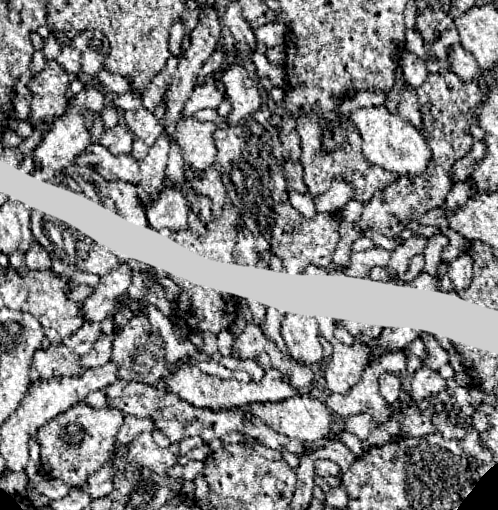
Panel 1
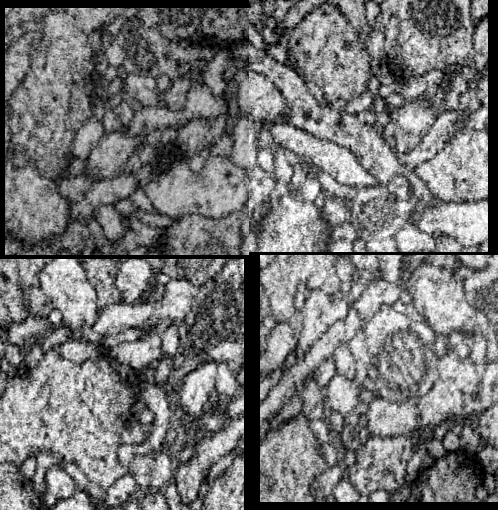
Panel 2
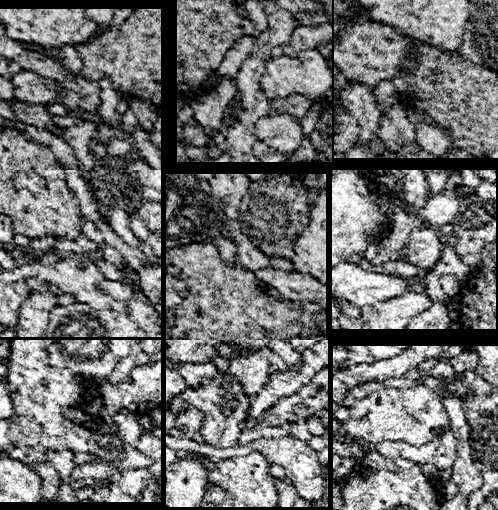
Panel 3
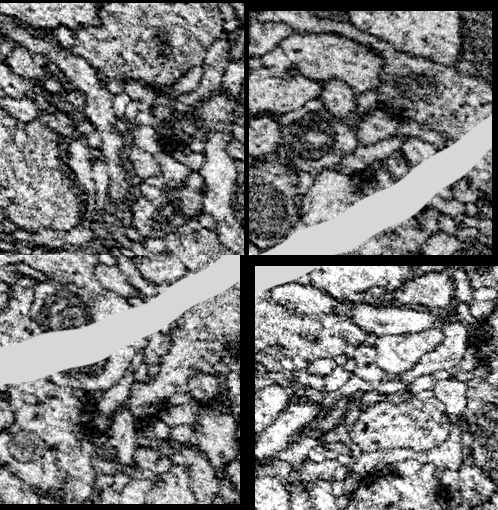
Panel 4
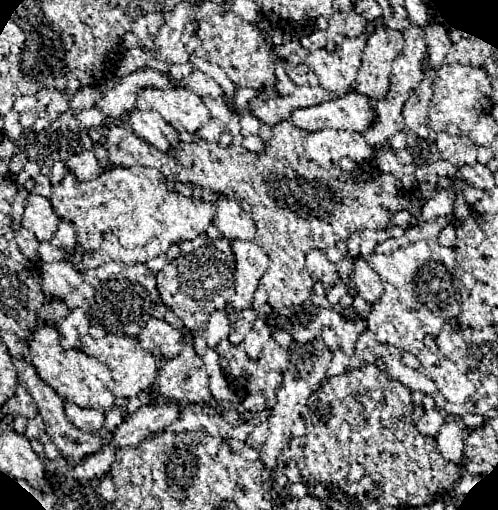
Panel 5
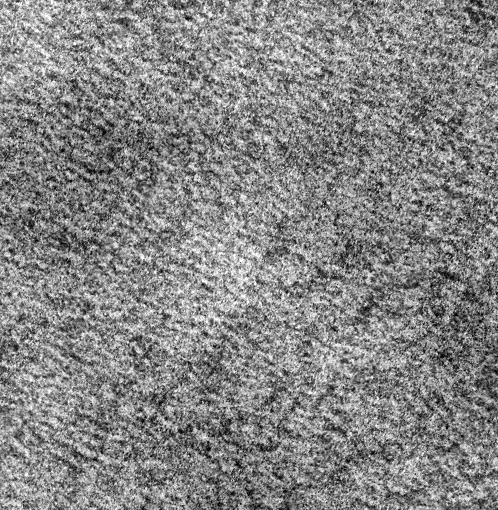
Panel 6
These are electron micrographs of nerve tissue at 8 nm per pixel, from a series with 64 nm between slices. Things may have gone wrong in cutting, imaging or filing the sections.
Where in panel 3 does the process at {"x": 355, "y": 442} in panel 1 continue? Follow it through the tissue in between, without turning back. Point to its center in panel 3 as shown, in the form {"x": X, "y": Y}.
{"x": 383, "y": 322}

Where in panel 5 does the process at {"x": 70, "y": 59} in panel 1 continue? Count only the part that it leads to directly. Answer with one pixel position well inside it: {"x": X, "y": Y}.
{"x": 450, "y": 441}

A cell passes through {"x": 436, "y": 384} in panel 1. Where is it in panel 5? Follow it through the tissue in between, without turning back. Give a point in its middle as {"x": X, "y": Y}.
{"x": 85, "y": 163}

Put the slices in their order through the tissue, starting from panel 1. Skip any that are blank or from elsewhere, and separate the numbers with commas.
1, 2, 3, 4, 5, 6

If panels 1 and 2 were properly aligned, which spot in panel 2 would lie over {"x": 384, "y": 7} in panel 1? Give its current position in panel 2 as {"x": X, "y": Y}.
{"x": 22, "y": 411}

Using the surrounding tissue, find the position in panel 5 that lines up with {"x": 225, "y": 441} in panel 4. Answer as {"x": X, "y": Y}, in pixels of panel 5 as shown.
{"x": 375, "y": 120}

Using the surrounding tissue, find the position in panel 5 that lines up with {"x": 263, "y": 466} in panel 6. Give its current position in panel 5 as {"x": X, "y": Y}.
{"x": 365, "y": 78}

